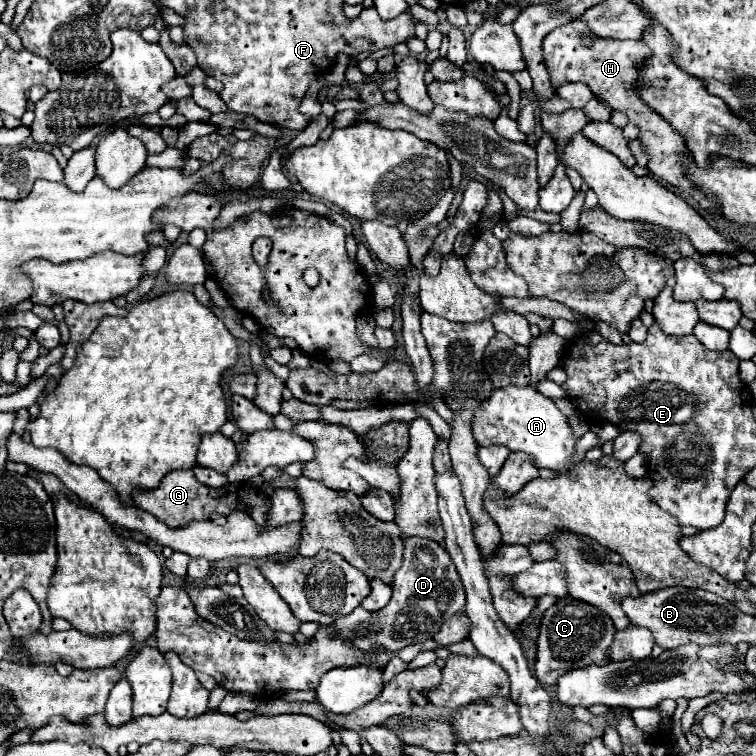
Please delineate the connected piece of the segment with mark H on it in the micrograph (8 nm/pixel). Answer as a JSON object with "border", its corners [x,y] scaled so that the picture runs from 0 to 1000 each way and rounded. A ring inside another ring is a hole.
{"border":[[[751,29],[746,34],[738,34],[733,42],[728,42],[720,50],[720,82],[722,90],[728,95],[728,106],[730,114],[743,111],[743,108],[770,108],[775,111],[786,127],[796,130],[802,138],[807,138],[812,146],[825,148],[831,153],[831,161],[844,167],[844,185],[852,196],[852,201],[857,204],[857,225],[873,235],[876,241],[884,241],[905,254],[913,254],[915,262],[937,280],[942,283],[952,283],[950,272],[944,267],[937,267],[937,262],[926,254],[921,254],[921,249],[915,249],[915,243],[910,241],[910,235],[905,233],[905,222],[899,214],[899,204],[910,201],[905,185],[899,185],[889,167],[881,159],[873,159],[873,153],[868,153],[862,148],[862,143],[857,143],[854,138],[849,138],[849,132],[844,127],[839,127],[836,116],[839,116],[839,106],[844,103],[844,85],[857,74],[857,63],[854,58],[849,58],[847,53],[791,53],[786,50],[786,61],[783,63],[772,63],[767,58],[767,48],[770,45],[780,45],[778,37],[772,37],[772,32],[767,29]]]}

